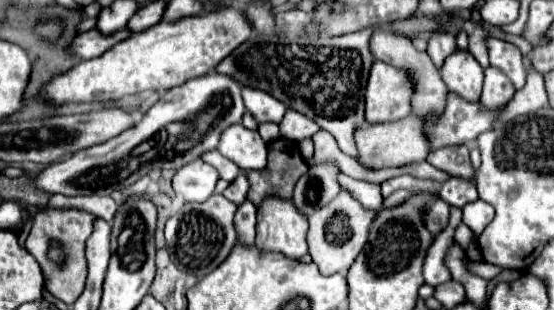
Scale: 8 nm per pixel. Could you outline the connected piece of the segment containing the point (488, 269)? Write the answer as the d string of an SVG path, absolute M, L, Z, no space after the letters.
M468 263L468 270L486 280L490 280L500 274L503 269L496 265L491 265L489 263Z

